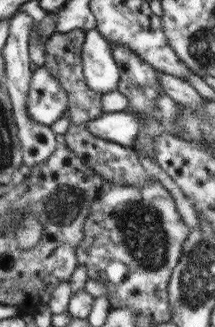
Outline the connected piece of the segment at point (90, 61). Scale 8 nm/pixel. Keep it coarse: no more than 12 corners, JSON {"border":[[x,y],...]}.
{"border":[[105,36],[84,40],[85,81],[93,91],[117,89],[120,73]]}

